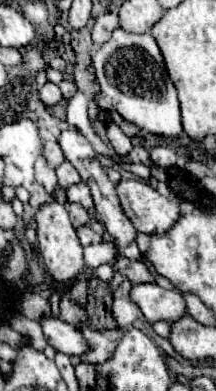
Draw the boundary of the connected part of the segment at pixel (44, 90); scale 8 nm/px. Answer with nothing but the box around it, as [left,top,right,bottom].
[39,81,63,107]

